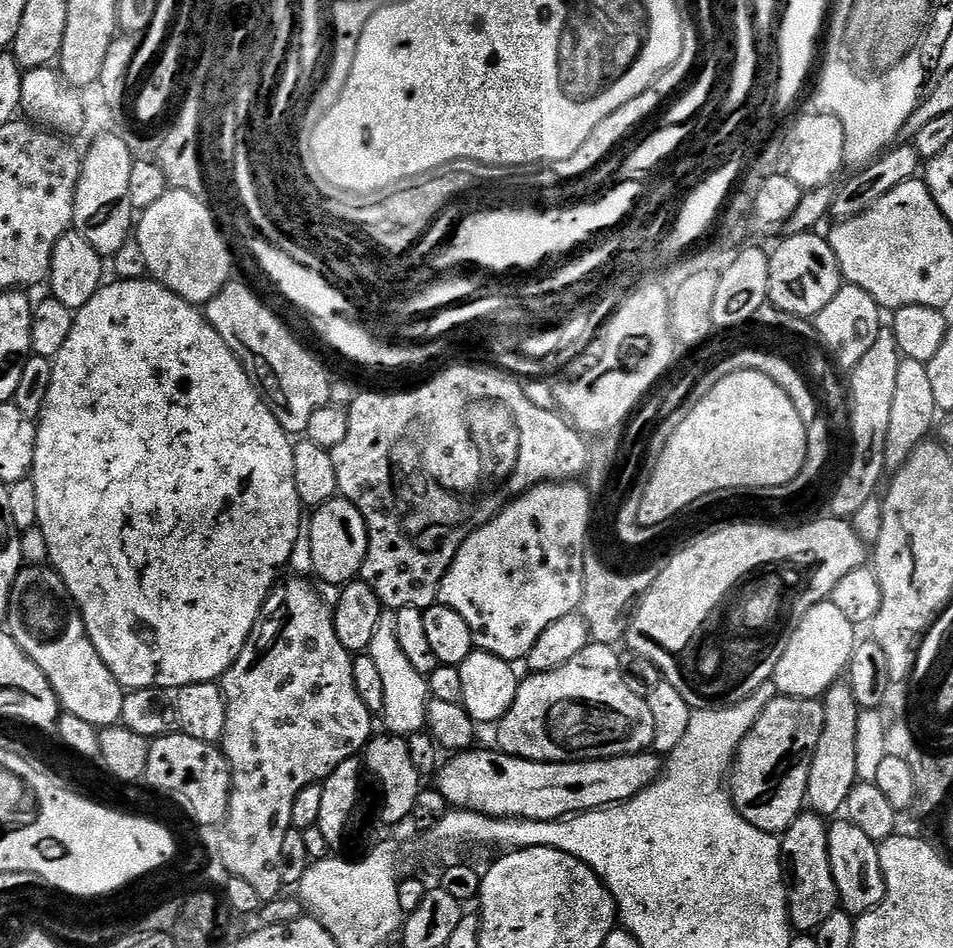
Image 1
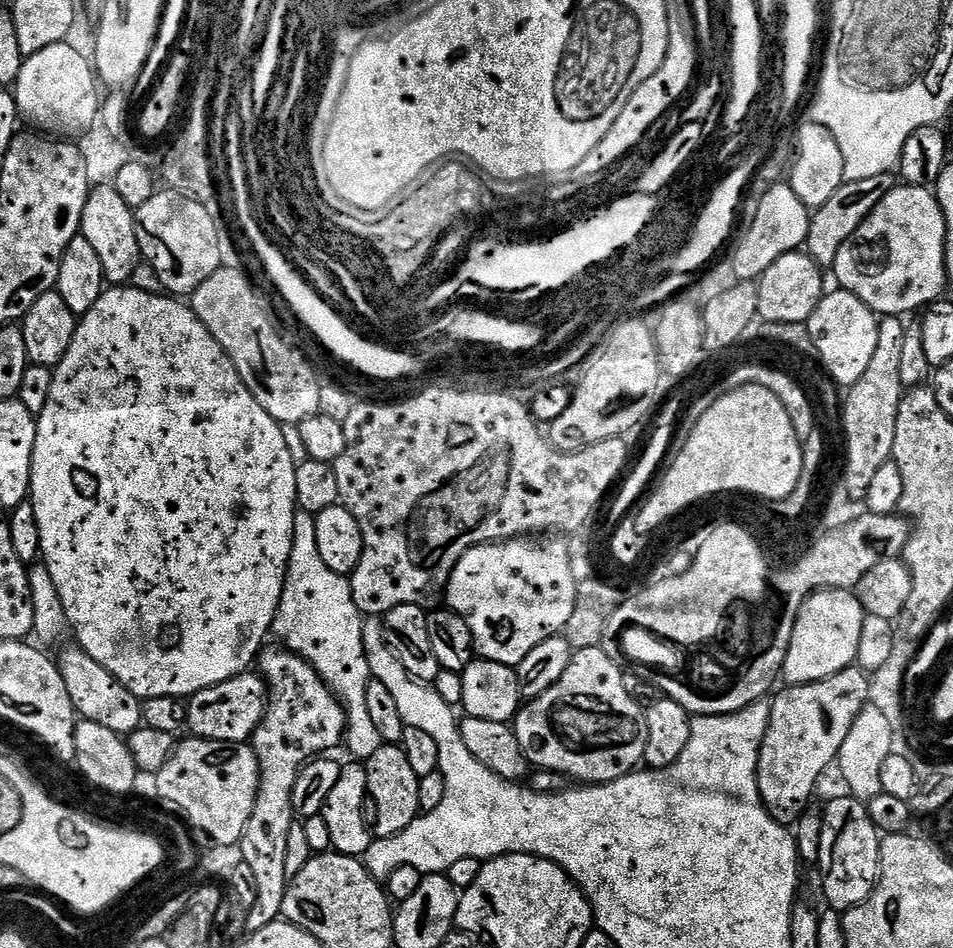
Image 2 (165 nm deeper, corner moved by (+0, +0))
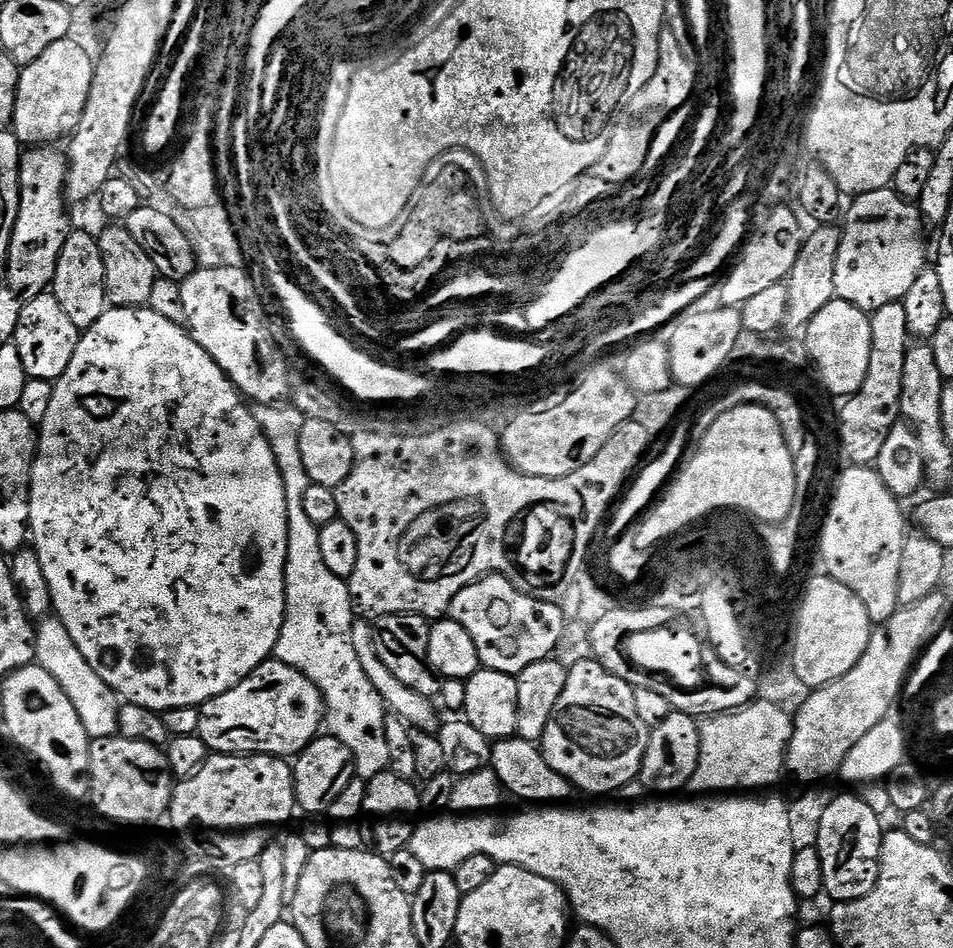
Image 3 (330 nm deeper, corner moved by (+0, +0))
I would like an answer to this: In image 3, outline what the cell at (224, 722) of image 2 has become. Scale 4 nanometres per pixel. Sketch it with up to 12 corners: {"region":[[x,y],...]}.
{"region":[[269,658],[200,705],[209,753],[295,758],[324,699]]}

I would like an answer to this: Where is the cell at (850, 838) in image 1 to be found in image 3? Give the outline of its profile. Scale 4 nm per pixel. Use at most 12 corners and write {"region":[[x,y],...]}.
{"region":[[859,795],[826,807],[816,849],[829,901],[880,877],[882,816]]}

